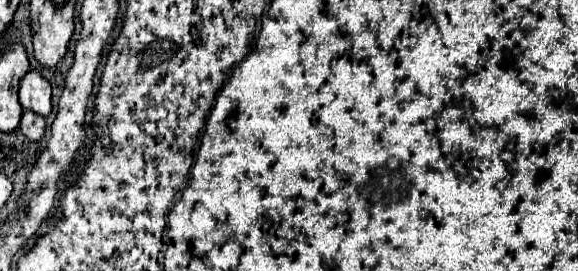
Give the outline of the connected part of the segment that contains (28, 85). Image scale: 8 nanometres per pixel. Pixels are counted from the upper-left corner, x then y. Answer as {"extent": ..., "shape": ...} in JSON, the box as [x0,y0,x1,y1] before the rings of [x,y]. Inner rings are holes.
{"extent":[19,70,51,116],"shape":[[[29,70],[19,82],[19,102],[41,116],[51,112],[51,84],[37,70]]]}

